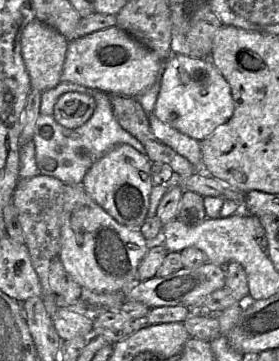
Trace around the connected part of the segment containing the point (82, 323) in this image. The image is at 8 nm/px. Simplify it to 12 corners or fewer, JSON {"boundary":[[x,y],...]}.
{"boundary":[[82,303],[58,308],[52,318],[62,341],[93,333],[102,310]]}

